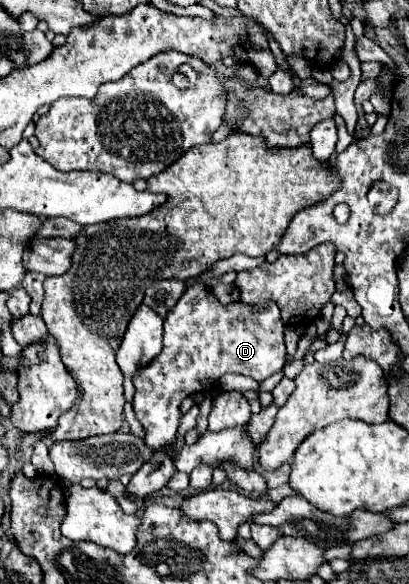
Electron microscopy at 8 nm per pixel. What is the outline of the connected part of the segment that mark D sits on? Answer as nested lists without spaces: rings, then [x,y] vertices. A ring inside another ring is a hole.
[[[188,286],[164,320],[162,352],[134,376],[136,394],[132,406],[146,430],[146,444],[152,448],[172,444],[180,424],[182,400],[214,388],[220,376],[234,372],[262,382],[282,370],[284,364],[284,322],[276,302],[266,306],[246,306],[242,302],[222,306],[208,286]]]

